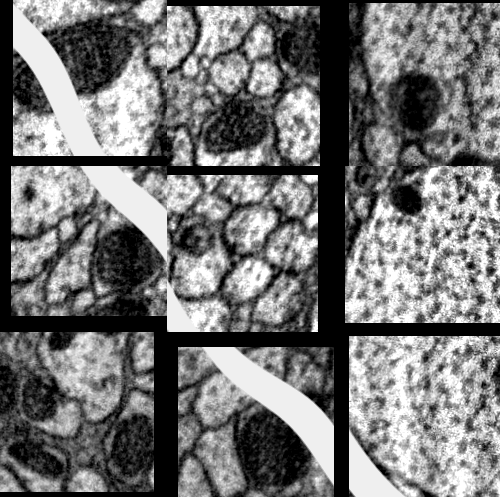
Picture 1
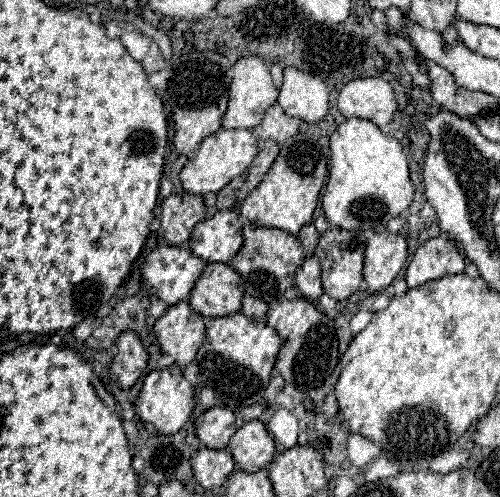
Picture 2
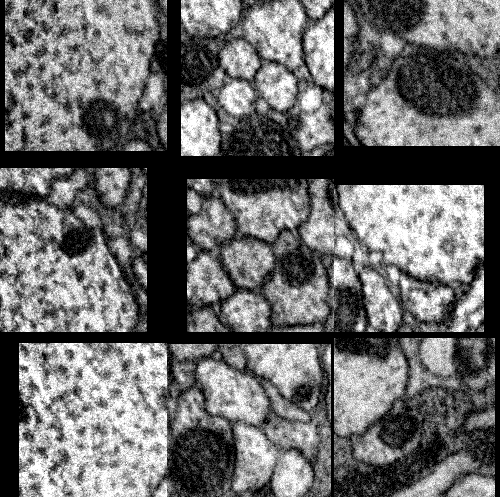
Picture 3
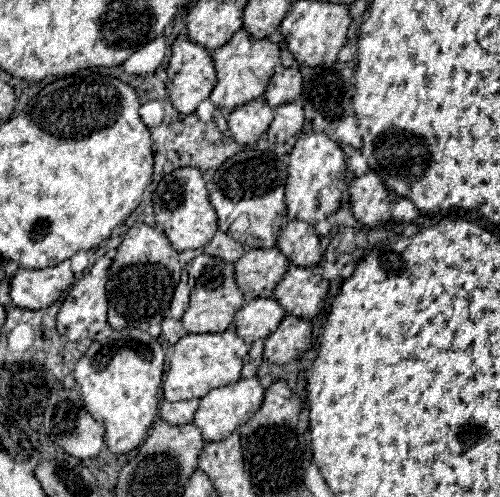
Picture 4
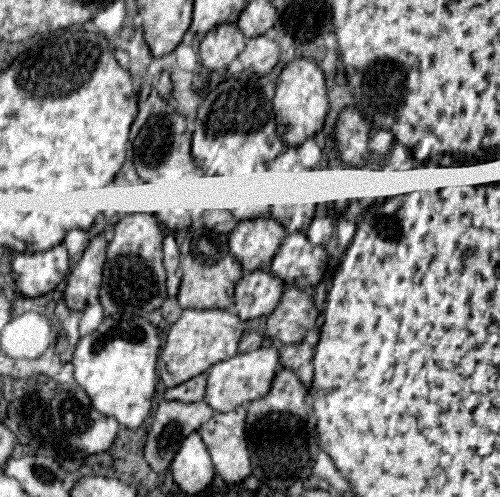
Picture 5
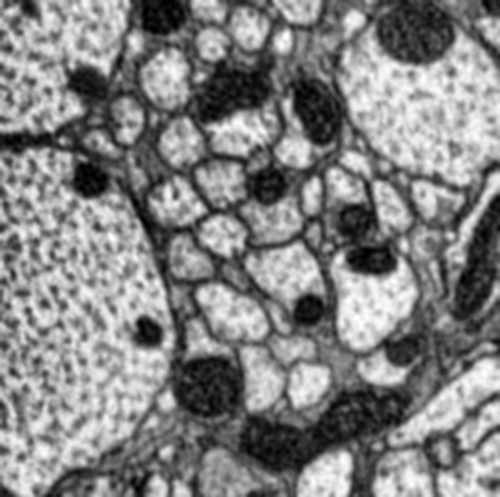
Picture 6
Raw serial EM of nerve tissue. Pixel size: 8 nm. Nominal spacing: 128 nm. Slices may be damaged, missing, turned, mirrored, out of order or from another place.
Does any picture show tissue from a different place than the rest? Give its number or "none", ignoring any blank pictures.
none

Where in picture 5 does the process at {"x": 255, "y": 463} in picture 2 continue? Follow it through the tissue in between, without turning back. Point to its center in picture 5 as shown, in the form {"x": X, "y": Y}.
{"x": 217, "y": 49}

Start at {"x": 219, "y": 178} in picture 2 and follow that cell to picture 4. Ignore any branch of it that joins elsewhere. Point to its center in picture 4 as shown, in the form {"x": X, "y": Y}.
{"x": 221, "y": 410}

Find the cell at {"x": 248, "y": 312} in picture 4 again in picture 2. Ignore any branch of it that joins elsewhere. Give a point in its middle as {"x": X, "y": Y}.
{"x": 217, "y": 238}

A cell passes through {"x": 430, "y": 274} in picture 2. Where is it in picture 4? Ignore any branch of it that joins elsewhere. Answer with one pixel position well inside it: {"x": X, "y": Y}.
{"x": 35, "y": 289}

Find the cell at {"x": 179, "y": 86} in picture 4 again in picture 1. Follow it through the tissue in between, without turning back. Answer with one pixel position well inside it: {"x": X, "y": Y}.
{"x": 173, "y": 31}

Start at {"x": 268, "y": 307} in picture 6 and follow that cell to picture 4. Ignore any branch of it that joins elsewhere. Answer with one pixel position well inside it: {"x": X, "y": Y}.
{"x": 180, "y": 414}

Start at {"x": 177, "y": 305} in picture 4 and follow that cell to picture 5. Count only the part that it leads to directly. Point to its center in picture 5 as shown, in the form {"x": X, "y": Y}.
{"x": 170, "y": 247}

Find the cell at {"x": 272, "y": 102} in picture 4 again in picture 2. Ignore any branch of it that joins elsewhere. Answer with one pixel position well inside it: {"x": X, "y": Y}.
{"x": 211, "y": 468}

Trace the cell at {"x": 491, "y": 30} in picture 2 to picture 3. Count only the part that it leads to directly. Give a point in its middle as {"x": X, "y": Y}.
{"x": 470, "y": 495}

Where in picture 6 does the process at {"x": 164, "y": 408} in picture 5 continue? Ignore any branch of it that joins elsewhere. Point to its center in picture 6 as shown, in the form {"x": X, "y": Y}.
{"x": 288, "y": 349}

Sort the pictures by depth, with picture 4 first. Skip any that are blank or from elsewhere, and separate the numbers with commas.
4, 1, 5, 3, 6, 2

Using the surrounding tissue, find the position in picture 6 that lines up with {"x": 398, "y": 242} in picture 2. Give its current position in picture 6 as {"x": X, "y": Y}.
{"x": 400, "y": 219}

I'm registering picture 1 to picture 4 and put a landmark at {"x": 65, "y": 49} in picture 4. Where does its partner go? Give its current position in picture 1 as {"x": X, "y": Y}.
{"x": 60, "y": 9}

